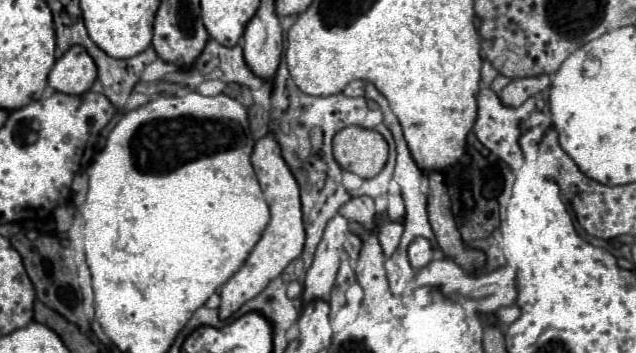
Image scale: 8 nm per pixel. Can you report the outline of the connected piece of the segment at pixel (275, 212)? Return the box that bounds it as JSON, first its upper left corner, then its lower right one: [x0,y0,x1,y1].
[220,133,306,319]

